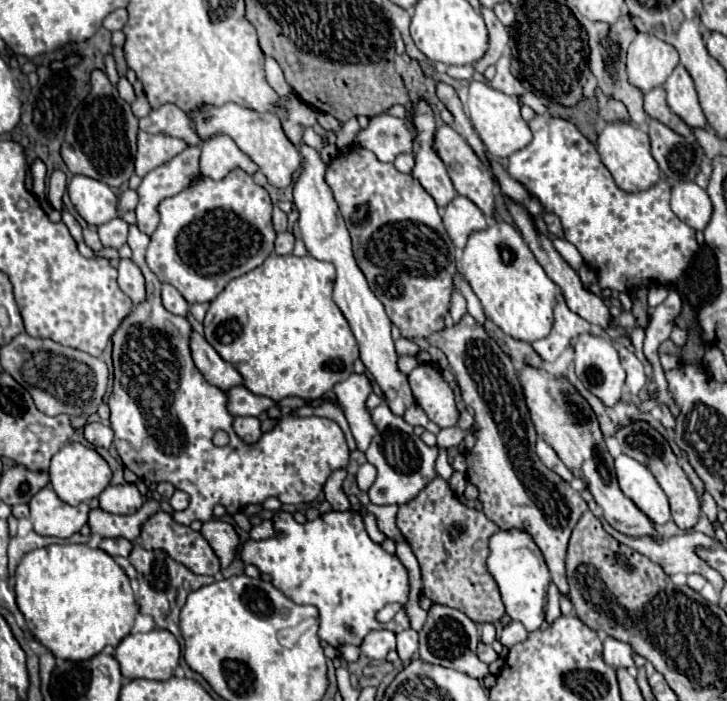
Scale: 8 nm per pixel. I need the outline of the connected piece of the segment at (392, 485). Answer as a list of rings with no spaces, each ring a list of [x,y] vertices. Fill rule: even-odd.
[[[380,403],[372,411],[372,419],[378,425],[378,433],[366,449],[366,459],[376,467],[378,475],[368,489],[369,499],[374,505],[404,505],[412,501],[438,475],[434,467],[438,447],[428,447],[418,435],[414,435],[412,425],[394,415],[386,403]]]

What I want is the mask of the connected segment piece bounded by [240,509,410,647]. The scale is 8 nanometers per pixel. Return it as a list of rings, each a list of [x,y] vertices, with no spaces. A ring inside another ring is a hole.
[[[278,511],[274,515],[274,529],[282,531],[280,537],[268,537],[262,541],[248,541],[240,553],[244,563],[256,565],[262,573],[272,577],[272,583],[288,595],[292,601],[302,605],[314,605],[318,609],[320,617],[320,639],[330,643],[332,647],[340,645],[360,645],[362,639],[372,629],[388,629],[392,633],[402,633],[410,627],[410,619],[406,613],[406,603],[410,595],[410,583],[408,583],[408,569],[402,565],[398,555],[386,553],[378,543],[374,543],[362,523],[362,515],[358,511],[330,511],[320,515],[314,521],[298,523],[290,513]],[[388,603],[400,603],[400,611],[390,623],[378,623],[376,613],[384,609]],[[346,627],[352,627],[354,633],[350,633]]]

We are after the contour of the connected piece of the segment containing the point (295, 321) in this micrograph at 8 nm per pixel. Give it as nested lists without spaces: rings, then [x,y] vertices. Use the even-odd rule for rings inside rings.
[[[270,255],[254,271],[232,279],[220,295],[210,303],[204,317],[204,337],[218,351],[218,355],[236,365],[244,377],[244,387],[256,395],[280,401],[284,397],[318,399],[336,383],[352,375],[352,365],[358,359],[356,339],[344,323],[344,315],[332,301],[334,267],[310,255]]]

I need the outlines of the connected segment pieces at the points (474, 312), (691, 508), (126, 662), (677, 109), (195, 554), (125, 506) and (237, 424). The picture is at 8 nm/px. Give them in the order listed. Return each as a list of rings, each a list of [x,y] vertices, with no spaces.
[[[460,272],[456,274],[454,283],[466,299],[468,313],[477,321],[477,323],[483,325],[487,318],[483,307],[470,285],[462,277]]]
[[[634,423],[632,427],[624,427],[616,433],[616,439],[628,457],[644,463],[652,471],[652,475],[656,477],[658,485],[662,487],[662,491],[666,493],[666,497],[670,501],[670,511],[672,511],[674,523],[680,529],[692,529],[700,519],[700,501],[698,501],[698,495],[696,495],[692,483],[688,481],[686,473],[682,471],[680,465],[676,465],[676,455],[672,453],[666,439],[658,431],[654,431],[648,423]]]
[[[152,629],[148,633],[130,633],[116,647],[116,661],[120,663],[122,675],[126,679],[152,679],[164,681],[170,679],[180,661],[180,645],[176,637],[166,629]]]
[[[678,65],[674,69],[674,73],[666,79],[664,89],[666,89],[666,95],[668,95],[670,109],[676,115],[680,115],[680,119],[684,119],[692,129],[706,127],[706,117],[704,117],[704,111],[698,103],[694,81],[688,75],[684,65]]]
[[[156,513],[152,515],[146,525],[142,527],[142,533],[140,533],[140,543],[146,547],[146,549],[164,549],[172,559],[176,559],[178,563],[186,565],[190,571],[198,573],[198,575],[218,575],[220,571],[220,563],[218,563],[218,557],[214,555],[214,551],[210,549],[208,541],[202,537],[200,531],[194,531],[186,525],[180,525],[172,519],[170,513]]]
[[[132,483],[108,485],[100,493],[98,499],[100,499],[100,509],[102,511],[118,513],[118,515],[136,513],[142,507],[142,503],[144,503],[144,497],[140,495],[140,491],[136,489],[136,485],[132,485]]]
[[[234,417],[234,431],[246,443],[256,443],[260,439],[260,435],[262,435],[260,421],[256,417]]]

